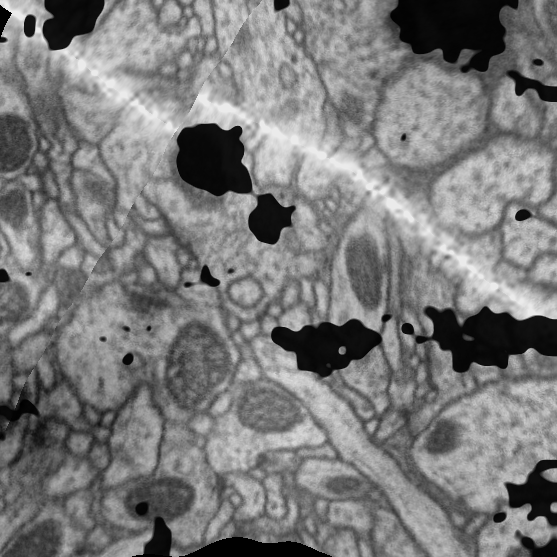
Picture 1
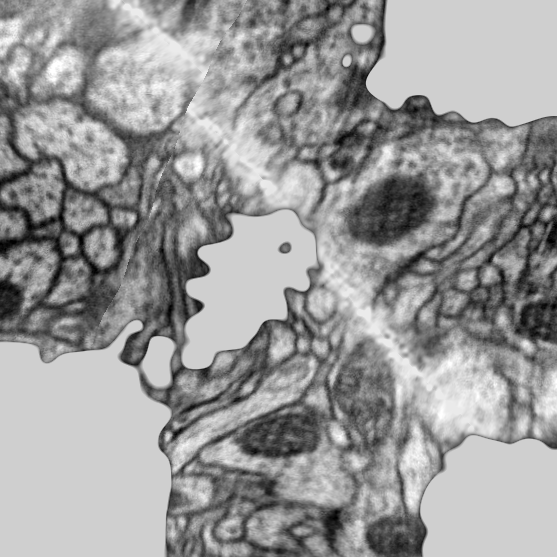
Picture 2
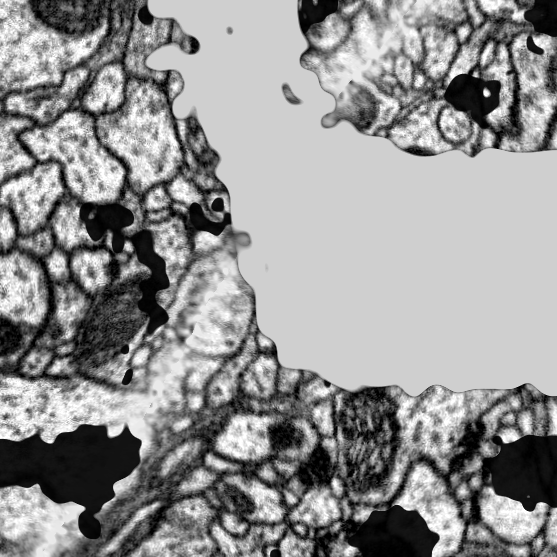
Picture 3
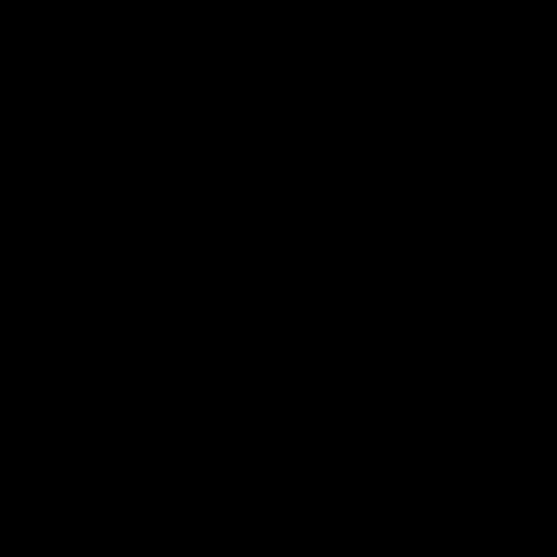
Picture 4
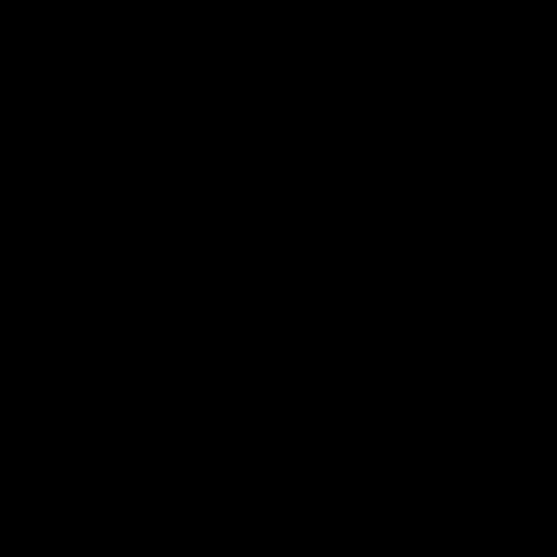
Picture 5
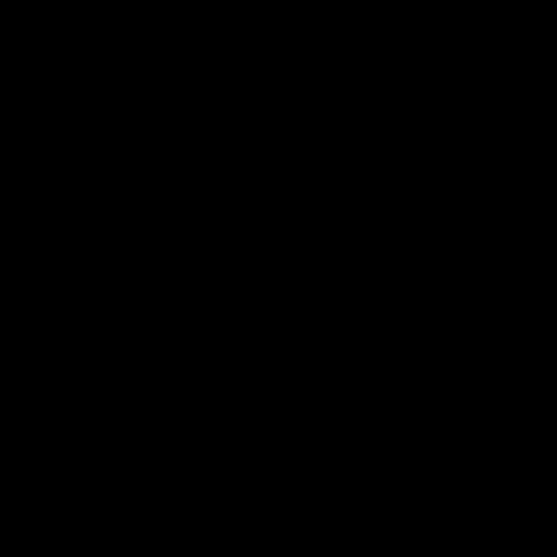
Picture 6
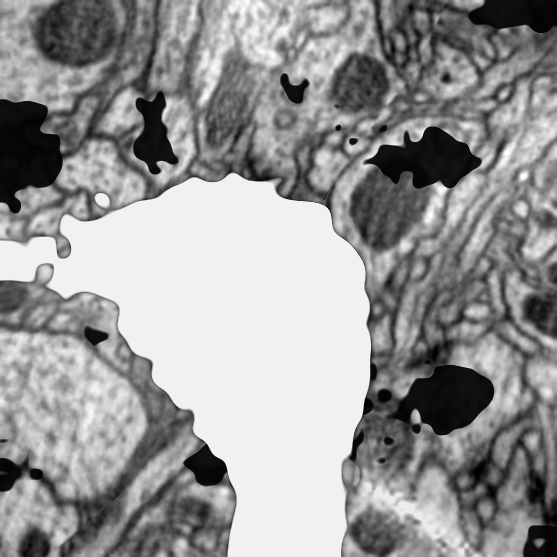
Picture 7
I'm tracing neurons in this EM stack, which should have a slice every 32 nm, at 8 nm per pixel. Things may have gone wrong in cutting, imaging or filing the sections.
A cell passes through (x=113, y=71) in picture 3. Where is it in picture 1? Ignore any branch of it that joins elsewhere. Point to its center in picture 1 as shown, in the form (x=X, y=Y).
(x=512, y=111)

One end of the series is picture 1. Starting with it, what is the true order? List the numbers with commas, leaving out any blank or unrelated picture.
1, 2, 7, 3

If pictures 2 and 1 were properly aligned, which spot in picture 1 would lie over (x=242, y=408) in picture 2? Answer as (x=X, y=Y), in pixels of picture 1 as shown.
(x=315, y=390)

